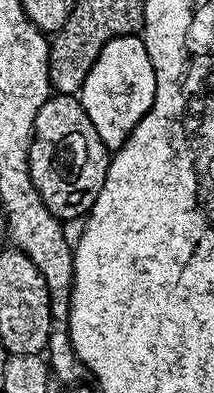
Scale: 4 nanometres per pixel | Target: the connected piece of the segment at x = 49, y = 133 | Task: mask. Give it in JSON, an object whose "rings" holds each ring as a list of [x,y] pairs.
{"rings":[[[52,94],[50,99],[41,105],[33,125],[33,137],[29,149],[29,173],[33,185],[37,185],[37,193],[41,193],[41,201],[60,221],[66,219],[83,219],[97,201],[97,193],[101,193],[101,185],[105,185],[109,152],[107,146],[97,137],[97,129],[93,129],[93,121],[89,121],[89,113],[85,113],[82,102],[74,95]]]}

